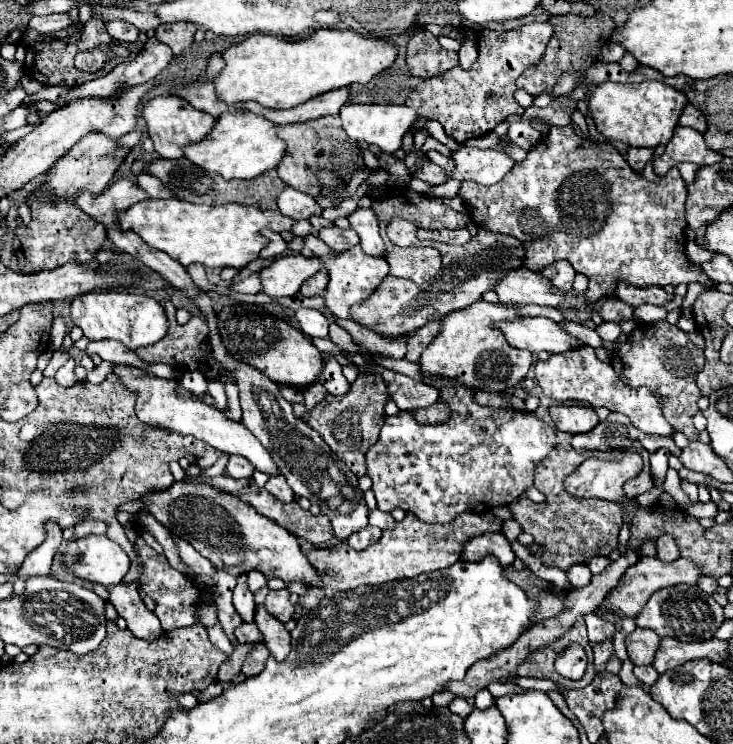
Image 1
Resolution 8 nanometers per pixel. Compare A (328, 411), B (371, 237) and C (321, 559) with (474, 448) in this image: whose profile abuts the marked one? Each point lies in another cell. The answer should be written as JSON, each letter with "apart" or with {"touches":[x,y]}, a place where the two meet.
{"A":{"touches":[373,445]},"B":"apart","C":{"touches":[443,523]}}

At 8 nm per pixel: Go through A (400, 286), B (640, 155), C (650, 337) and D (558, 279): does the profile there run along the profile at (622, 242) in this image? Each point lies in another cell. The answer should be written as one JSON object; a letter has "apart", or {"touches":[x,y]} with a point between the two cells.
{"A":{"touches":[509,234]},"B":{"touches":[632,167]},"C":"apart","D":{"touches":[566,262]}}

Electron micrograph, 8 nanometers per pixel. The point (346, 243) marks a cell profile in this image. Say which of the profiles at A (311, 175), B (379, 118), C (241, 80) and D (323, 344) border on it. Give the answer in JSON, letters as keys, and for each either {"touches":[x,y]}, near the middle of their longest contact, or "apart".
{"A":"apart","B":"apart","C":"apart","D":"apart"}

